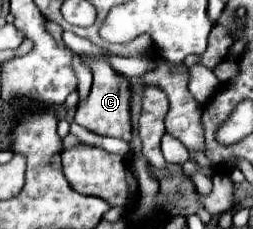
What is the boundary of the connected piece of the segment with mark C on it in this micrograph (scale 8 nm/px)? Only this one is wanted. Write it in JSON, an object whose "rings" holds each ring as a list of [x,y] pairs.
{"rings":[[[81,58],[81,62],[91,70],[93,86],[91,86],[87,100],[81,106],[77,106],[75,122],[93,134],[113,136],[113,138],[121,138],[129,142],[131,140],[131,84],[129,84],[129,78],[123,74],[117,74],[105,60]]]}

